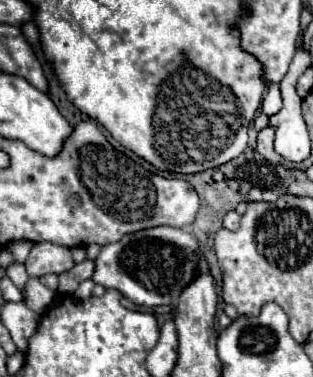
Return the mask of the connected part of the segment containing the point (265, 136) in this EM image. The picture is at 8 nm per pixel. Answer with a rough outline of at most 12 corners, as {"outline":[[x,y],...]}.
{"outline":[[274,129],[258,133],[258,153],[270,163],[290,167],[274,153]]}

